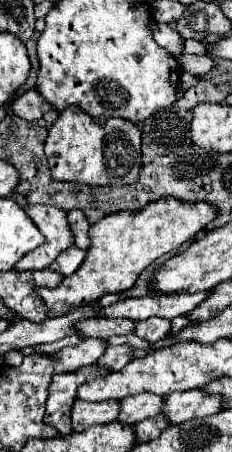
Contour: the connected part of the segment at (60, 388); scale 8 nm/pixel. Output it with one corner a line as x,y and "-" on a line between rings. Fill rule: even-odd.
99,365
81,367
71,373
57,373
49,385
47,409
45,409
45,423
51,423
61,435
73,433
69,411
73,409
73,401
77,399
77,387
93,377
103,377
109,371

